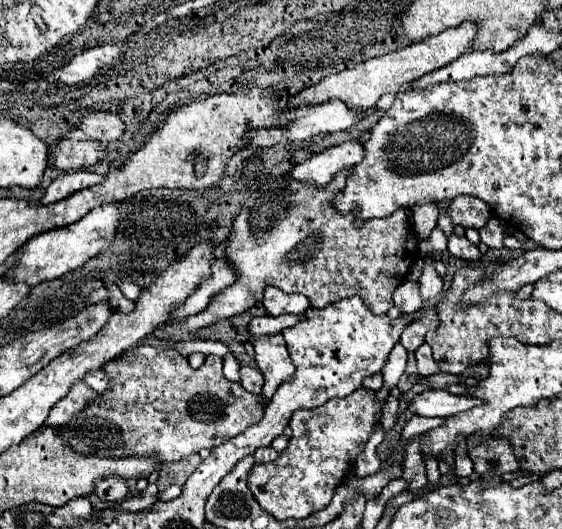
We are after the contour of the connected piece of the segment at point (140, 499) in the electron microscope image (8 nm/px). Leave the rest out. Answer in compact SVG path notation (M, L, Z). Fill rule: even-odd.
M154 482L154 484L148 484L148 488L144 492L138 492L134 494L132 498L126 498L120 508L126 508L126 510L144 510L144 508L150 508L154 502L156 502L156 496L160 492L160 482Z

